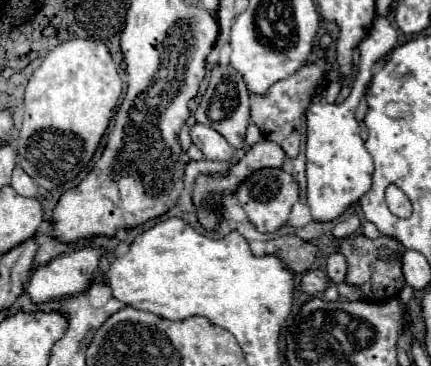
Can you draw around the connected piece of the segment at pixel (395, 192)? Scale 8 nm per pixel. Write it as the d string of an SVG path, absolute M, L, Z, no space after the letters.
M388 186L386 188L386 204L390 208L392 214L400 216L400 218L408 218L410 212L412 212L412 206L410 206L410 200L406 198L406 194L396 188L396 186Z

